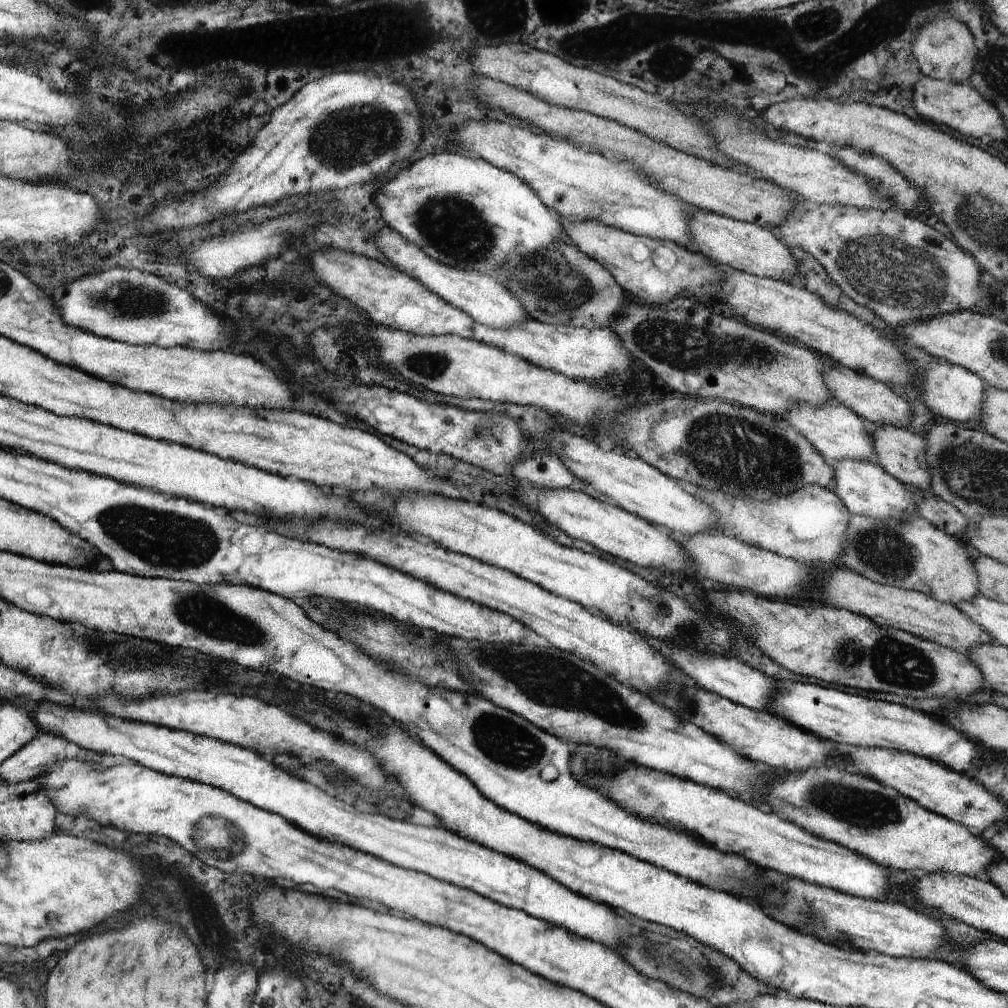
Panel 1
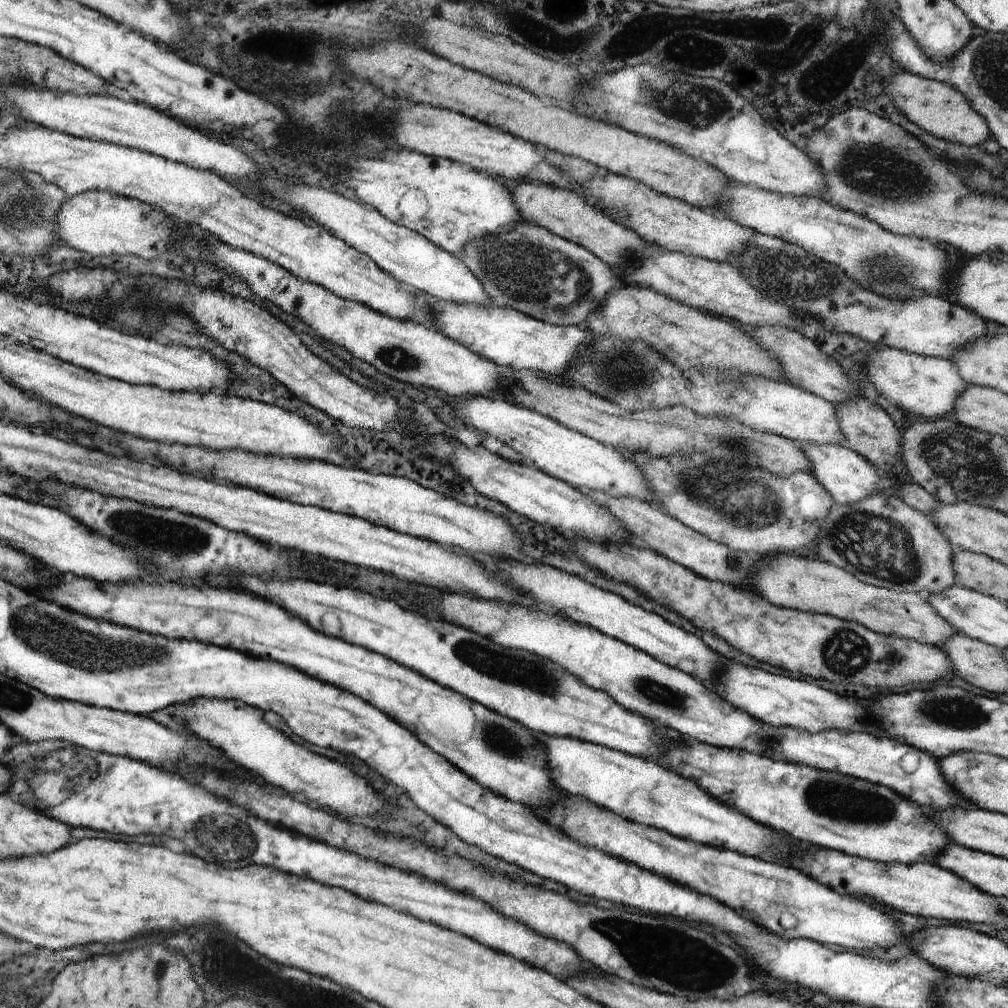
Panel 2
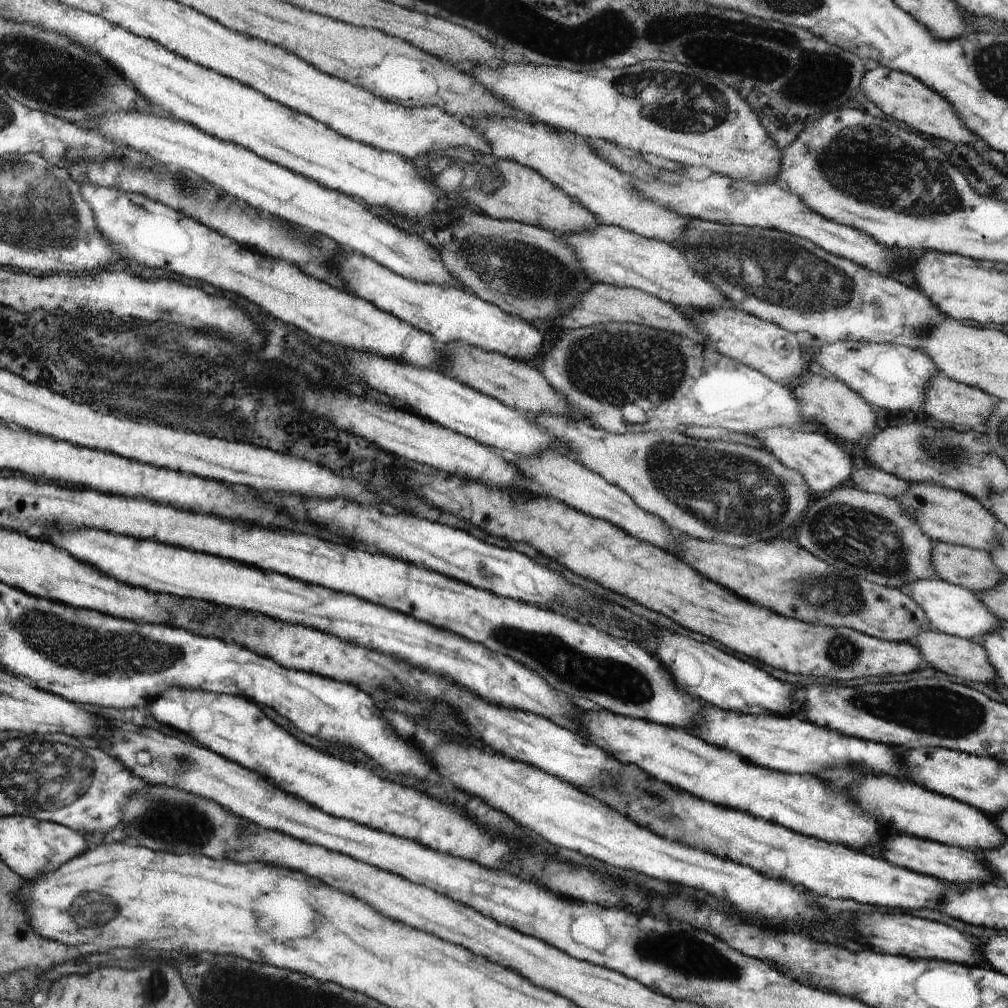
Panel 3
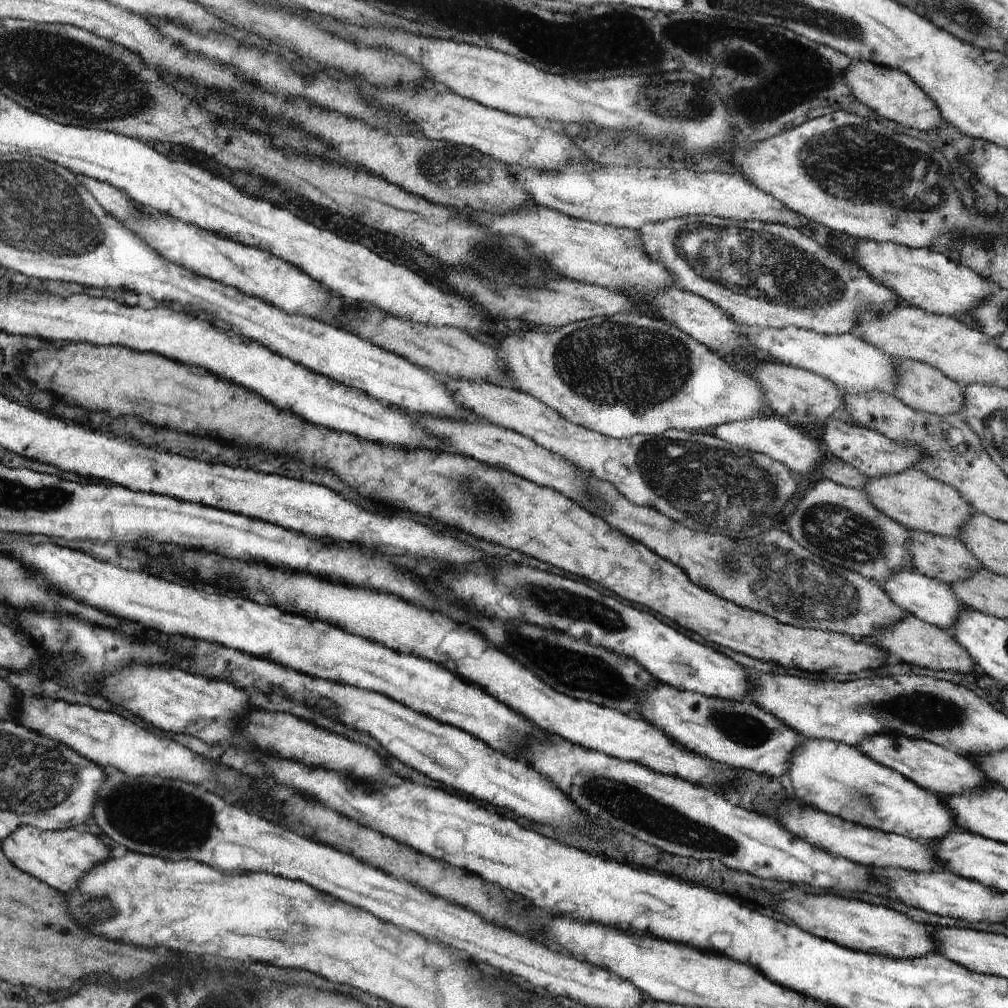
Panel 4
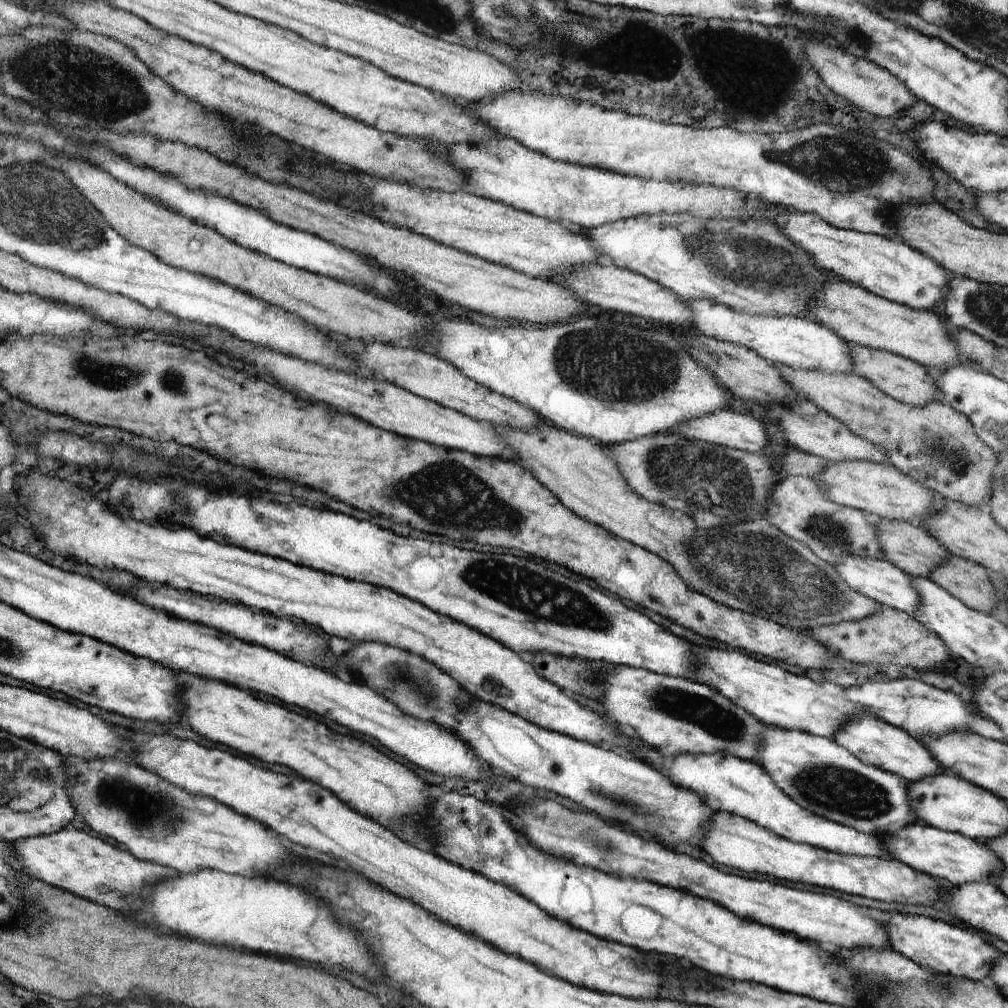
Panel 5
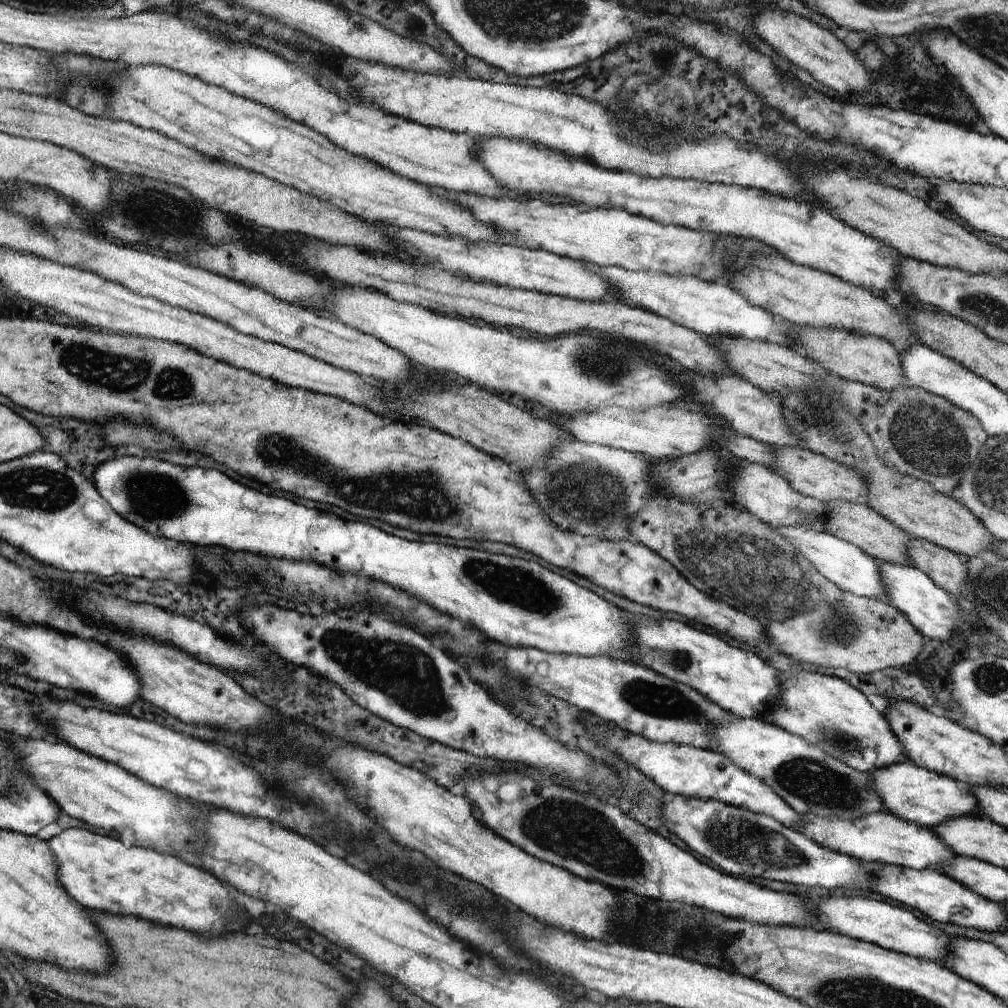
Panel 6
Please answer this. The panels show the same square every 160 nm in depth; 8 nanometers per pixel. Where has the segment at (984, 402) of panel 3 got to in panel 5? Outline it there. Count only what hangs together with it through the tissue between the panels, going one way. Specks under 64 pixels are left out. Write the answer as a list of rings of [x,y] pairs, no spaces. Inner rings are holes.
[[[850,344],[851,372],[856,376],[870,381],[880,392],[907,405],[921,407],[928,401],[939,399],[939,391],[934,384],[934,379],[927,372],[927,368],[903,356],[873,348]]]

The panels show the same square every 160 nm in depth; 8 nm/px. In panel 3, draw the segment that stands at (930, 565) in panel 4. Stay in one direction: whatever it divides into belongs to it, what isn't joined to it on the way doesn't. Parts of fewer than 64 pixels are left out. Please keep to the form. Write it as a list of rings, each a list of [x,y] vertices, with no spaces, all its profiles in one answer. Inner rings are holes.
[[[942,542],[934,543],[933,546],[934,570],[940,579],[949,584],[980,594],[1005,577],[996,568],[988,552]]]

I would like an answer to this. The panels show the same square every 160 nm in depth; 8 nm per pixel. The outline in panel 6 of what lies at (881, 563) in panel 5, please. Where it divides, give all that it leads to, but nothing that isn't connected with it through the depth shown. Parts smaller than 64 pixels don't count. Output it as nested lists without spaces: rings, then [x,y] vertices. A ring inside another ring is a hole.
[[[794,525],[778,527],[778,532],[789,542],[820,574],[843,591],[850,591],[861,597],[885,598],[885,586],[879,575],[880,564],[863,550],[849,542],[840,540],[826,531],[802,528]]]

